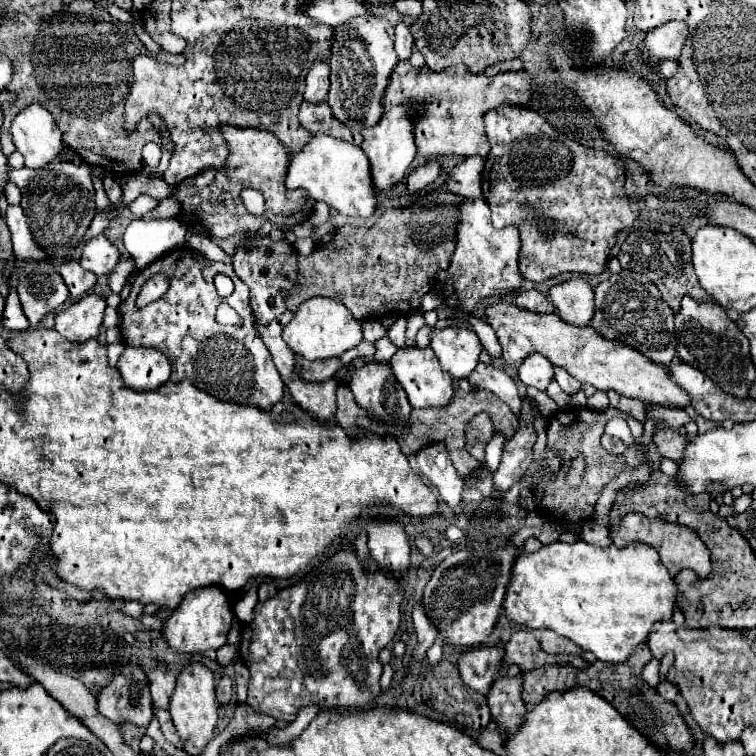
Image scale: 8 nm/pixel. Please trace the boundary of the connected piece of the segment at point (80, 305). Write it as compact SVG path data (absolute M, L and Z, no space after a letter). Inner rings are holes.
M87 293L67 309L55 315L55 329L69 341L87 341L99 335L107 299L97 293Z

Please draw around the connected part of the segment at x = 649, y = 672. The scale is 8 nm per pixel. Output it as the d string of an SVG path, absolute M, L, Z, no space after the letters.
M651 659L645 669L643 669L643 679L651 685L651 687L657 687L659 683L659 661L657 659Z

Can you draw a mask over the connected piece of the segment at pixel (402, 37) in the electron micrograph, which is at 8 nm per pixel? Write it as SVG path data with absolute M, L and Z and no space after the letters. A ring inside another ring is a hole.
M399 21L395 27L395 51L399 55L399 59L409 59L411 51L413 51L415 39L411 35L411 27L405 21Z

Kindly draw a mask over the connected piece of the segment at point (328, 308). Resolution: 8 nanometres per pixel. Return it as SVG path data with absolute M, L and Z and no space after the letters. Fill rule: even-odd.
M313 297L299 305L293 319L283 327L283 339L291 351L307 359L329 359L339 357L347 349L353 349L361 343L361 323L351 317L351 311L333 299Z

